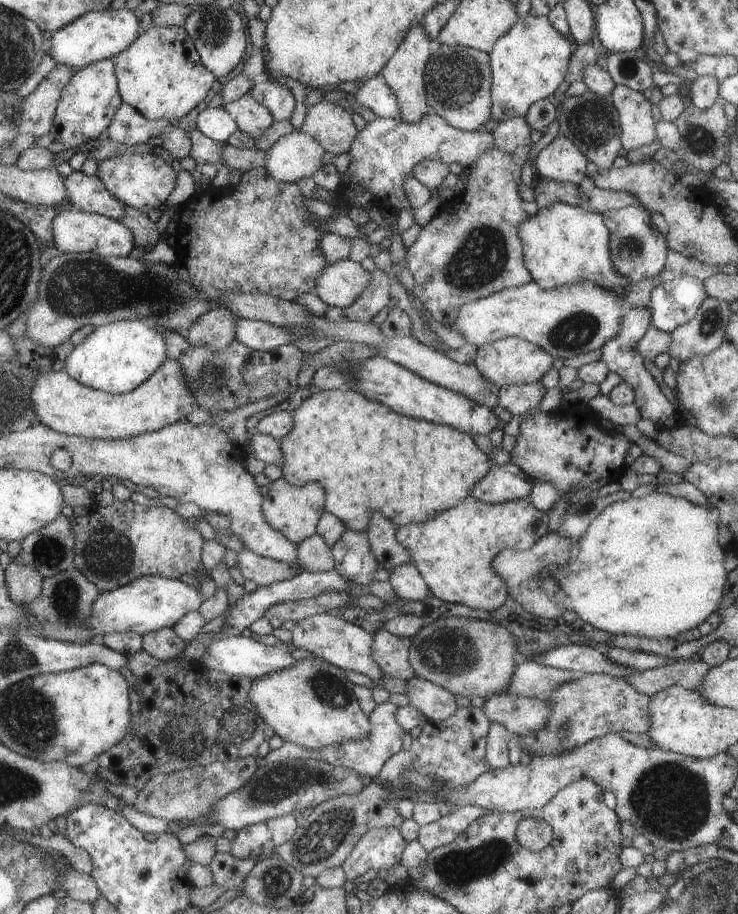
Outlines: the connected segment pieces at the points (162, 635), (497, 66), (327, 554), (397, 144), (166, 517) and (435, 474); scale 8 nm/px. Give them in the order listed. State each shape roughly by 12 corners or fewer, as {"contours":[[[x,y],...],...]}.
{"contours":[[[172,627],[147,632],[143,650],[161,661],[177,658],[186,643]],[[519,18],[489,52],[491,118],[524,117],[565,80],[572,44]],[[316,534],[298,544],[304,571],[331,571],[334,555]],[[428,112],[376,117],[350,174],[382,208],[411,208],[404,182],[423,160],[472,168],[492,132]],[[165,506],[71,519],[75,567],[103,591],[203,576],[204,538]],[[352,390],[314,392],[283,477],[366,531],[471,496],[492,465],[467,432]]]}

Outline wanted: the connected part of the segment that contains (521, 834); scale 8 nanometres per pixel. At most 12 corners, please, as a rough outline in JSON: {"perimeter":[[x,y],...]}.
{"perimeter":[[526,817],[516,836],[524,848],[542,851],[553,841],[555,827]]}

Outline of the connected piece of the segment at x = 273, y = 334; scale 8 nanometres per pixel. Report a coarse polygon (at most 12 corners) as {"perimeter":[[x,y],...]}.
{"perimeter":[[239,318],[236,341],[256,351],[293,342],[288,329]]}

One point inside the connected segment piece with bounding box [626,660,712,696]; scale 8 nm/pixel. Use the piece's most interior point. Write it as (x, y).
(689, 674)

